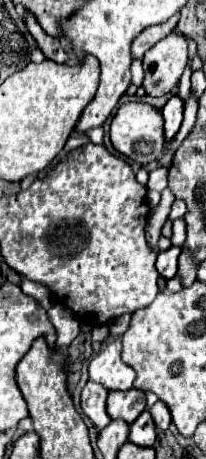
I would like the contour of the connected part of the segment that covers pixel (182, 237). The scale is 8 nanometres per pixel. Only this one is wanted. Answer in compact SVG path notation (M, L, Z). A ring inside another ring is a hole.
M180 218L180 220L174 220L174 226L172 226L172 244L176 246L182 246L186 242L186 222Z

